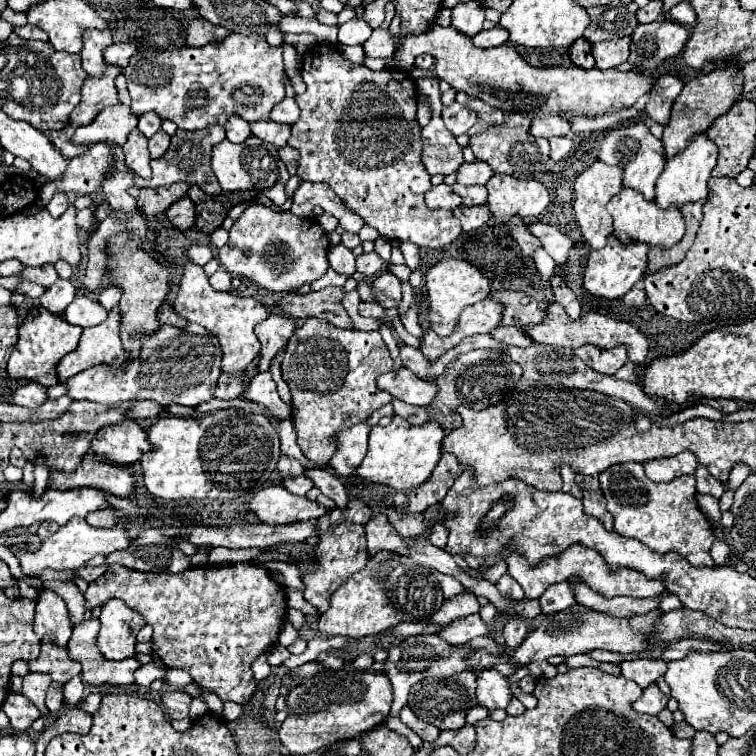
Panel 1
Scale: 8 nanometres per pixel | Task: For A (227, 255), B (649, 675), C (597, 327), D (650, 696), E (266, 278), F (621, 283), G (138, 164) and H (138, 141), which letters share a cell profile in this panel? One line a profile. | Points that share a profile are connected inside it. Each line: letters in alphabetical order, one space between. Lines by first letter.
A E
B
C
D
F
G H

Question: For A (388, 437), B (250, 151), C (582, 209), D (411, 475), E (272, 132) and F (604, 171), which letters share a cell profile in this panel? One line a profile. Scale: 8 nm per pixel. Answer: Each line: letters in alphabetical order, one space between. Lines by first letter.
A D
B
C F
E

